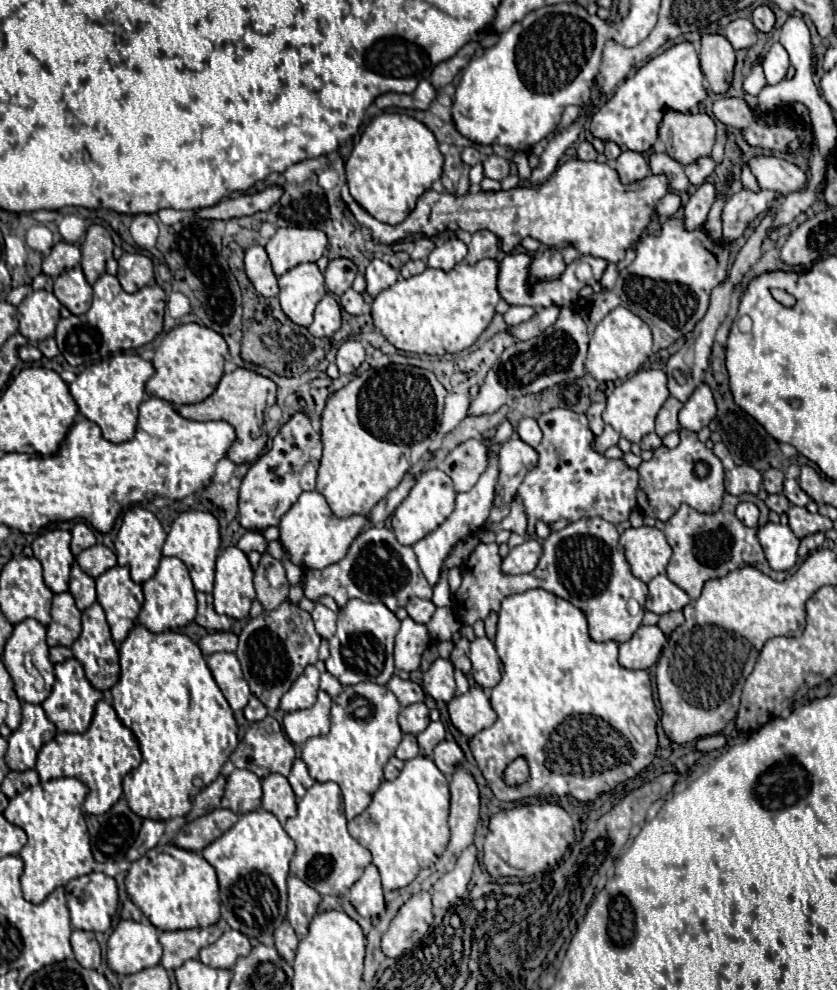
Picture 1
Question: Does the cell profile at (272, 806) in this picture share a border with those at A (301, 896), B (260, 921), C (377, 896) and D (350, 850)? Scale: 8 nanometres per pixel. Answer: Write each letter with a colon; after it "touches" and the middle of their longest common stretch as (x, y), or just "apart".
A: apart
B: touches (273, 815)
C: apart
D: touches (294, 815)

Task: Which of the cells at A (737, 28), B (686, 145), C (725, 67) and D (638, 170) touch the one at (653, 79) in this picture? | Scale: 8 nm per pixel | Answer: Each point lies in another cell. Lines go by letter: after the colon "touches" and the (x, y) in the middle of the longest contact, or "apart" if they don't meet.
A: apart
B: touches (663, 114)
C: touches (700, 67)
D: touches (632, 150)

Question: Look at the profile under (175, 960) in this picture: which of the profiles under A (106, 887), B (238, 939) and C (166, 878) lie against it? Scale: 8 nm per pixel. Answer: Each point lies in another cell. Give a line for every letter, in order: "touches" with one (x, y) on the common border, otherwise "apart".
A: apart
B: touches (211, 943)
C: touches (190, 928)

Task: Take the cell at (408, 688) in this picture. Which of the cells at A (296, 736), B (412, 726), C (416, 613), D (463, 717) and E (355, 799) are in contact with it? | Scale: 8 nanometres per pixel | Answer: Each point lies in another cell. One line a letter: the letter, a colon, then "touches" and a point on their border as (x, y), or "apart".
A: apart
B: touches (413, 703)
C: apart
D: apart
E: touches (393, 695)

